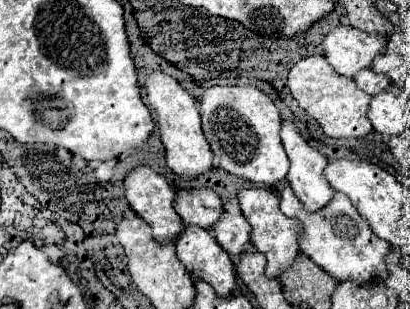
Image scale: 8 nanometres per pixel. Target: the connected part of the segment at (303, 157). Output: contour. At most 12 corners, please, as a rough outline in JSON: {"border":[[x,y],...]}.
{"border":[[289,121],[281,141],[291,189],[309,211],[333,197],[323,177],[327,157]]}

